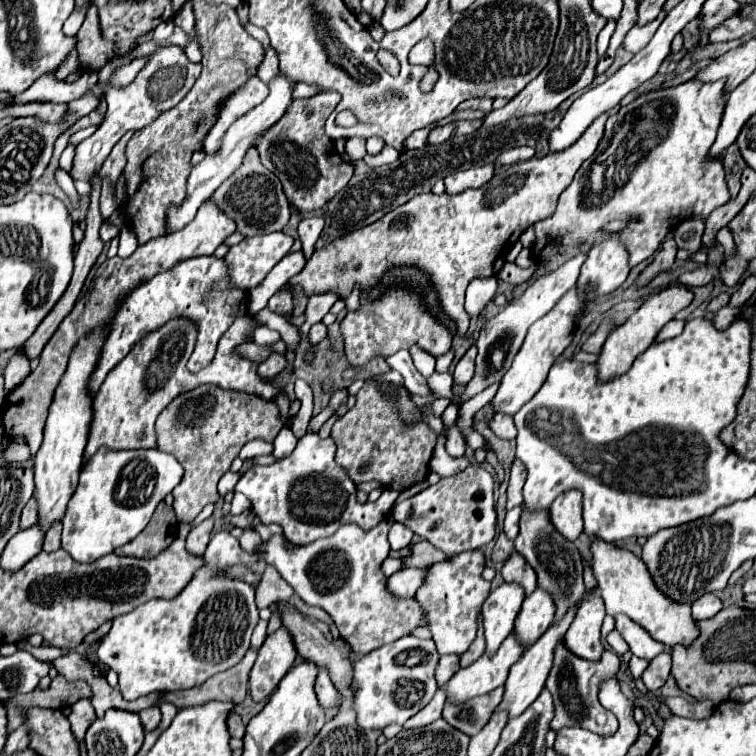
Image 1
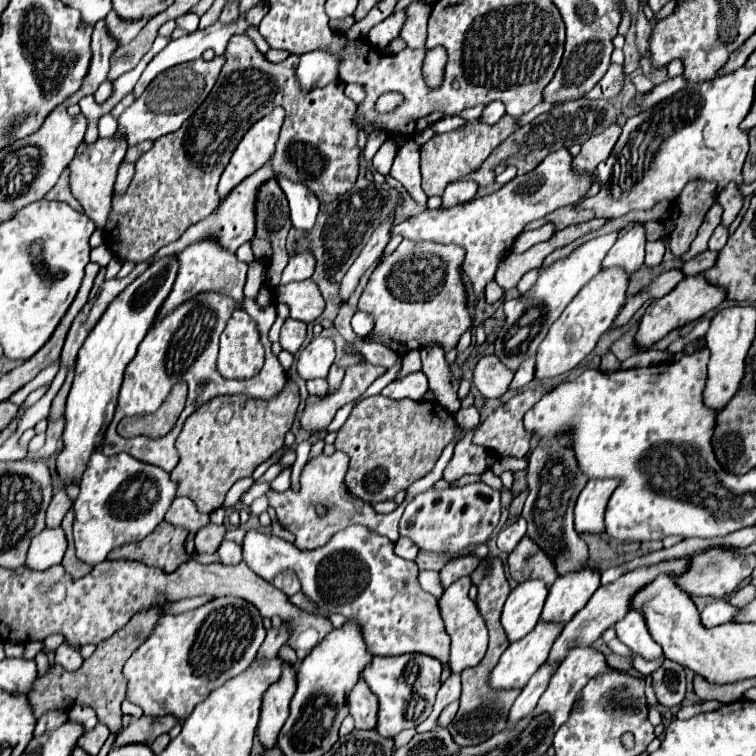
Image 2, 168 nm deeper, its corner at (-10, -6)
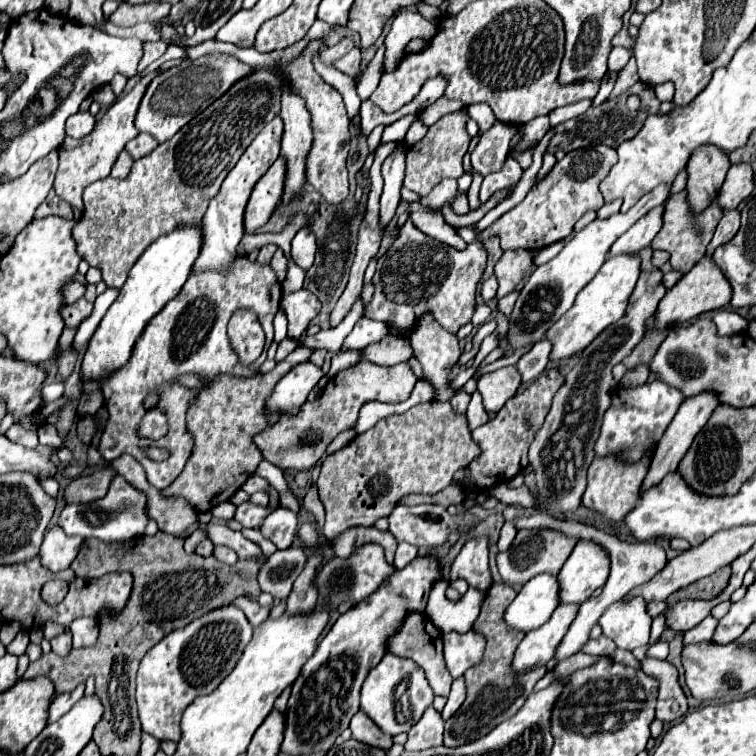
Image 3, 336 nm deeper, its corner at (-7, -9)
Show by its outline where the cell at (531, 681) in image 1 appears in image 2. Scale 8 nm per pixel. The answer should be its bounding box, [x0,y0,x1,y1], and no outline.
[546,559,688,663]

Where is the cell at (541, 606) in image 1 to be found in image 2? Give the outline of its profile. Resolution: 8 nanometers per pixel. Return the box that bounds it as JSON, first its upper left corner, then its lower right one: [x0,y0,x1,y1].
[542,567,600,625]

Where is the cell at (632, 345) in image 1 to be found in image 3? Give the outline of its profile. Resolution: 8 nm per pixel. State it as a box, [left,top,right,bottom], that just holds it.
[655,256,731,328]

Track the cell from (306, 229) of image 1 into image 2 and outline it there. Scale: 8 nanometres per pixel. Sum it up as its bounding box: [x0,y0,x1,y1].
[278,177,320,231]

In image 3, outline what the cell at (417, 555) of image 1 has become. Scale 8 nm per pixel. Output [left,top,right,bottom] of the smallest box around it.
[445,582,547,748]

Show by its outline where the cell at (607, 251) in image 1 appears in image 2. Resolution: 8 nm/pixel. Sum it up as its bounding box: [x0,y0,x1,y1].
[602,225,644,275]

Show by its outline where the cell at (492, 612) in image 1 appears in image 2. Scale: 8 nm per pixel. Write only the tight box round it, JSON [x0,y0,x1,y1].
[500,581,548,643]

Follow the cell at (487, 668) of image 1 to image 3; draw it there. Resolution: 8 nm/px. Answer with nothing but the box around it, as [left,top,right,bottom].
[513,604,577,672]

